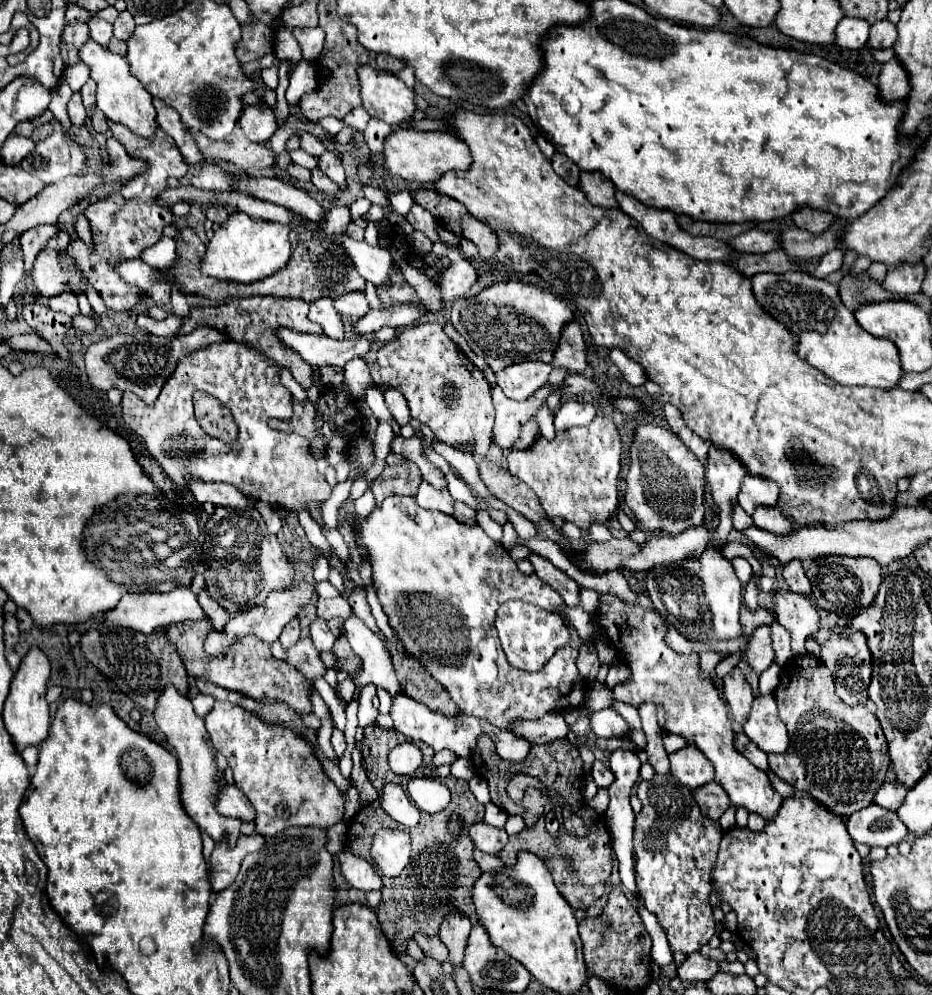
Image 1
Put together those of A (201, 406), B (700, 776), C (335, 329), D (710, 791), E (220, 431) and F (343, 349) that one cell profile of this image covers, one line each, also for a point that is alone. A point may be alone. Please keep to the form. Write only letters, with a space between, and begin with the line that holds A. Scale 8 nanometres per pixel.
A E
B
C
D
F

